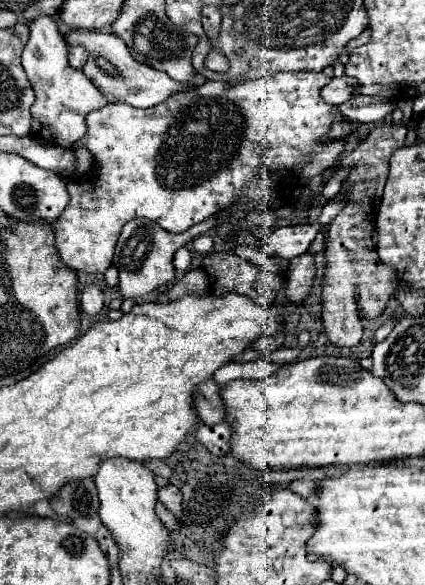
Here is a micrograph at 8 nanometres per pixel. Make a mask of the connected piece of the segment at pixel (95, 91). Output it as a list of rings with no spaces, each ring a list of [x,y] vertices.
[[[51,16],[35,18],[29,28],[31,38],[23,50],[23,68],[35,92],[35,102],[31,106],[33,134],[61,148],[73,148],[87,134],[85,116],[97,108],[103,108],[107,104],[107,98],[81,70],[69,66],[65,38],[57,30],[57,24]]]

